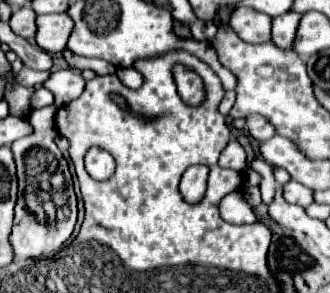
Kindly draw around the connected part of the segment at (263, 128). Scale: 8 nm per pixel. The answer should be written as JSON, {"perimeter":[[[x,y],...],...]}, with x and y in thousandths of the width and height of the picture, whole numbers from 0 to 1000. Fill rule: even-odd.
{"perimeter":[[[755,392],[755,399],[742,399],[742,413],[748,413],[755,461],[779,481],[809,481],[833,461],[833,440],[821,433],[821,420],[791,392]]]}

